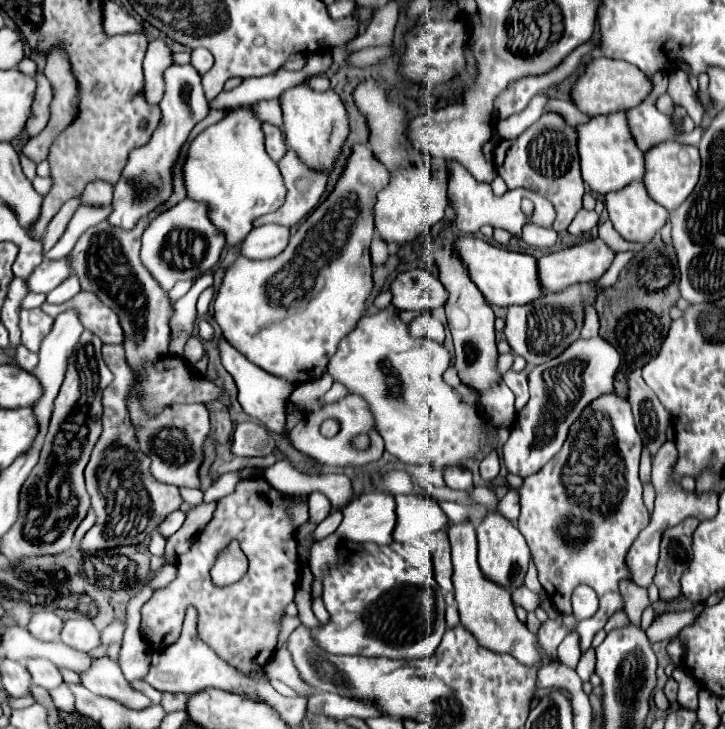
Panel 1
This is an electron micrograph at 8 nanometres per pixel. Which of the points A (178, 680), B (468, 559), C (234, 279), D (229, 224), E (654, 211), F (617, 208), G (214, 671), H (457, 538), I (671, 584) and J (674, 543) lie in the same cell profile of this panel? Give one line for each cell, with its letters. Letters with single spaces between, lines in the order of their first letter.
A G
B H
C
D
E F
I J

